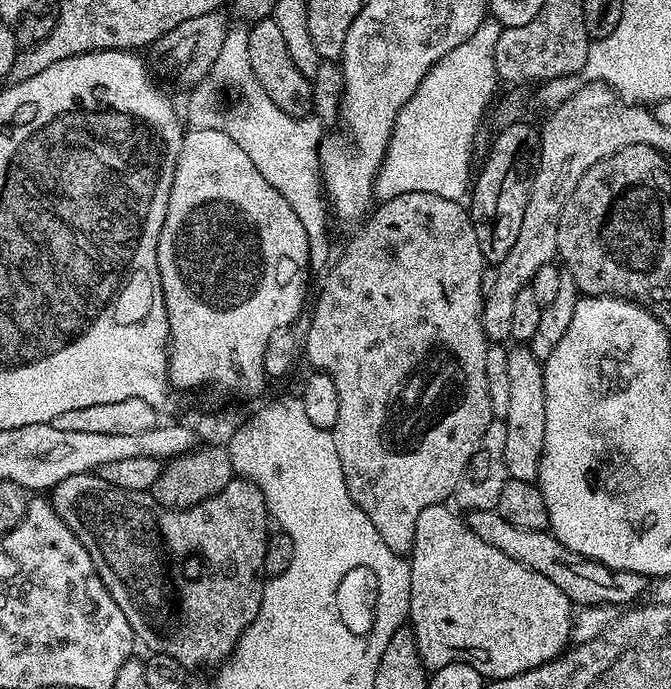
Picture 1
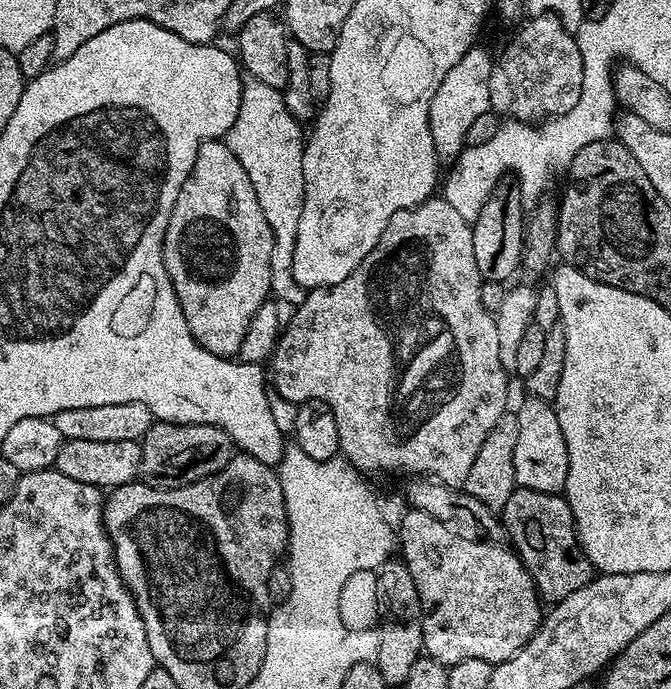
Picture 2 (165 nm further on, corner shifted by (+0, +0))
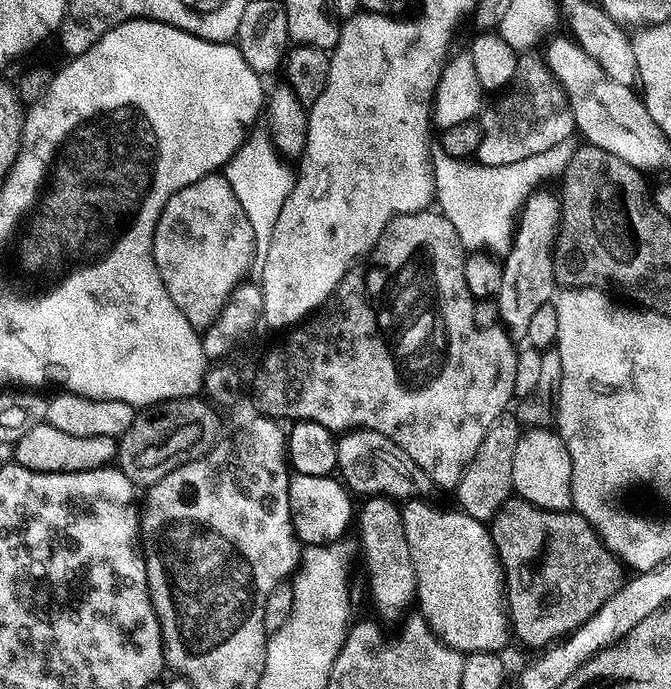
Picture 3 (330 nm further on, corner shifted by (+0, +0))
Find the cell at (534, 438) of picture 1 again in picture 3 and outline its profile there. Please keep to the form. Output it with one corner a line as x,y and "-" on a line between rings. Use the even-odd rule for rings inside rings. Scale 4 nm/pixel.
534,428
525,431
521,435
518,442
518,450
514,450
512,491
519,499
551,512
567,512
572,508
572,463
570,462
570,450
566,450
564,439
560,437
559,431
552,428

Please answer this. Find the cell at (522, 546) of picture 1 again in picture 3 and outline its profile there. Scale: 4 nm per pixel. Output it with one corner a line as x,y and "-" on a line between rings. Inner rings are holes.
353,428
345,431
337,439
336,466
339,479
353,493
381,494
393,498
420,498
428,494
424,492
433,491
434,488
426,470
422,470
422,466
418,466
418,462
414,462
414,458
410,458
410,454
402,450
402,446
390,442
386,434
369,428

